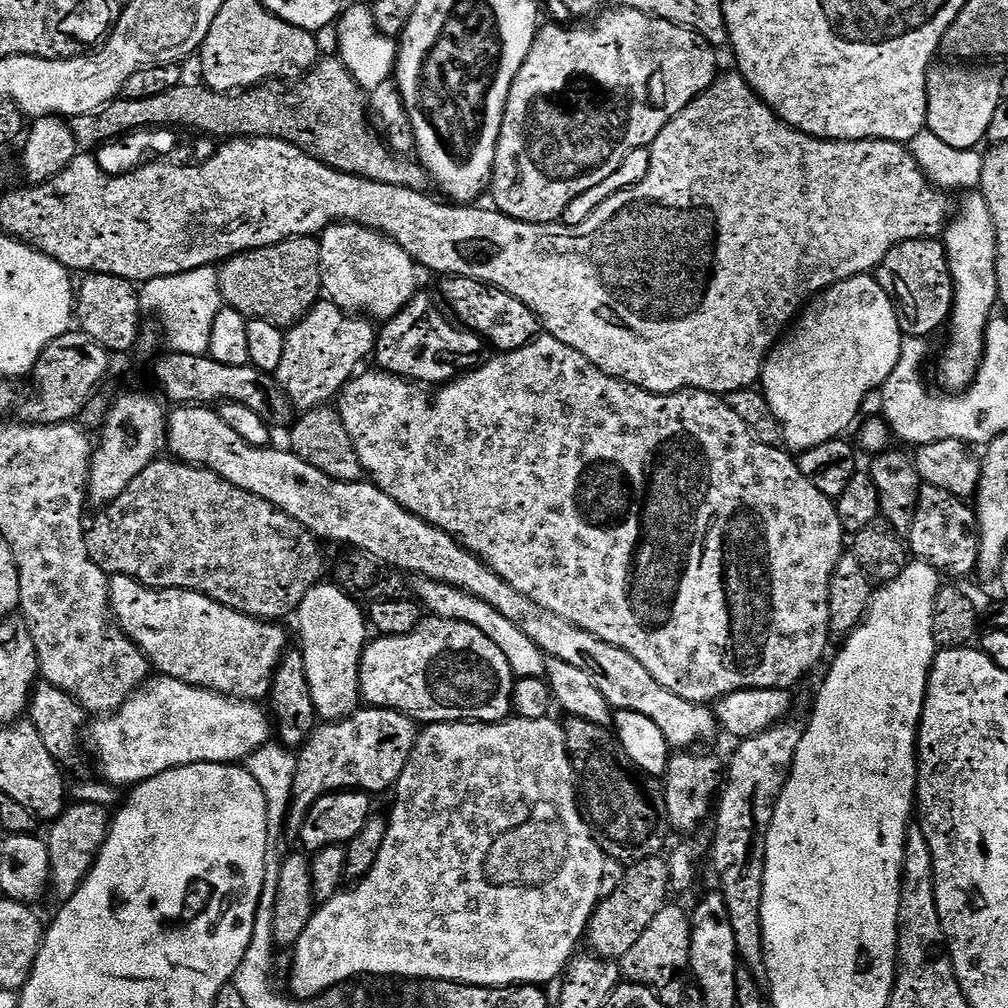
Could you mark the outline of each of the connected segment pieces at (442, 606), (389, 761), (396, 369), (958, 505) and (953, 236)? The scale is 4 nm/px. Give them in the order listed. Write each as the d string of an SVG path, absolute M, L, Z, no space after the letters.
M419 579L415 585L414 592L419 603L437 619L464 621L468 625L481 630L495 645L497 645L506 656L507 662L511 666L513 675L518 678L542 678L545 672L546 657L537 645L522 634L516 626L511 625L509 621L498 610L482 602L461 588L450 586L448 583L438 583L437 580Z
M361 707L345 720L324 722L304 741L296 757L291 807L287 823L303 824L306 814L318 798L332 792L367 792L377 794L393 787L406 770L406 762L416 745L417 721L393 708Z
M415 295L399 314L383 321L377 331L375 367L421 386L443 386L457 376L479 368L490 356L485 338L454 322L445 312L436 305L434 297Z
M921 483L914 520L911 522L906 542L909 551L917 559L934 565L939 572L950 570L956 578L972 574L980 549L975 509L967 501L950 494L949 491Z
M979 190L965 191L959 200L960 210L957 214L955 211L942 236L952 275L952 315L946 328L948 341L940 356L940 380L948 390L963 390L975 378L984 354L984 332L997 311L1000 298L996 273L996 231L990 206Z

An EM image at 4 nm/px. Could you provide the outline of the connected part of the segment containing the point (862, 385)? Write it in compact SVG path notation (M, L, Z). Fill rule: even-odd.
M875 275L846 278L820 293L799 313L787 335L768 353L760 371L758 384L764 387L764 400L773 418L781 424L783 443L799 454L814 446L822 446L822 442L843 437L844 431L852 423L857 423L866 394L882 388L898 365L899 352L905 347L906 337L898 326L896 307Z

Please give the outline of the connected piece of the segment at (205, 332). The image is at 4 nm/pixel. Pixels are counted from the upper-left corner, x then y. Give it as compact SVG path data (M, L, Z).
M199 267L166 278L150 279L139 289L141 309L152 312L167 333L170 350L177 354L207 355L210 351L212 326L224 307L220 292L219 271L214 267Z

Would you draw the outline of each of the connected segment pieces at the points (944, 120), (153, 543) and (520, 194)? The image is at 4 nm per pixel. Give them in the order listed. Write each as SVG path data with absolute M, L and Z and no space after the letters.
M948 62L945 68L929 68L927 131L938 134L938 138L950 146L958 146L958 150L984 144L994 110L1004 100L1002 80L1001 73L995 72L992 66L965 66L960 62Z
M175 458L164 459L153 460L150 466L146 466L146 470L142 470L142 474L138 474L138 478L134 478L134 482L130 482L130 486L126 486L126 490L113 504L108 505L97 515L100 517L93 524L91 521L86 532L86 539L88 553L93 562L103 572L112 576L129 576L140 584L145 584L148 588L181 588L182 590L197 592L206 598L217 600L224 608L253 616L255 620L280 622L283 621L283 616L288 616L291 612L293 615L299 609L302 598L306 598L306 594L323 577L320 575L328 568L328 560L324 557L323 550L320 549L322 544L318 537L310 530L306 530L306 526L302 526L302 522L290 518L290 514L286 514L270 502L266 502L262 498L226 482L226 478L214 474L209 468L200 468L196 464L186 464L184 461Z
M612 6L609 12L601 11L591 22L580 22L577 28L563 28L560 24L545 23L539 29L534 38L534 46L530 46L530 54L526 54L526 62L522 62L522 70L514 78L510 86L510 94L506 102L506 110L502 118L502 130L496 147L496 157L492 167L492 182L490 185L490 197L494 203L495 211L506 214L515 220L530 222L531 224L555 224L563 217L566 206L578 198L598 182L602 182L609 174L614 174L622 162L626 162L626 154L630 154L639 148L651 149L654 138L666 130L666 126L690 102L694 102L700 93L705 92L718 75L716 69L717 49L708 44L698 33L690 28L676 24L674 21L663 20L654 17L650 13L642 13L641 10Z

